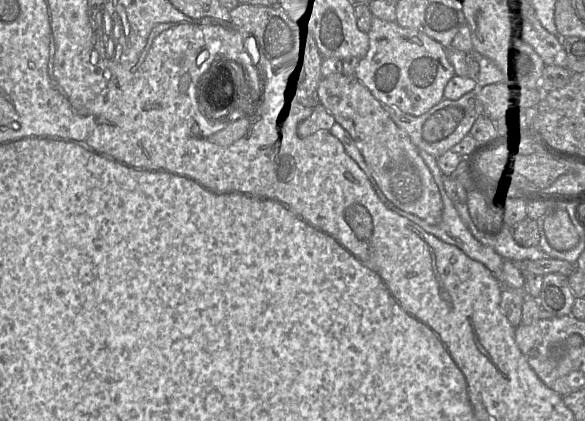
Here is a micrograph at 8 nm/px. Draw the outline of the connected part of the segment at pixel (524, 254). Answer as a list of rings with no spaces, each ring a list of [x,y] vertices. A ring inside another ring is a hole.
[[[454,203],[454,206],[471,234],[481,243],[493,247],[504,260],[523,262],[550,258],[539,245],[523,247],[517,244],[512,234],[512,228],[509,226],[504,225],[498,232],[479,229],[470,217],[467,203]]]

